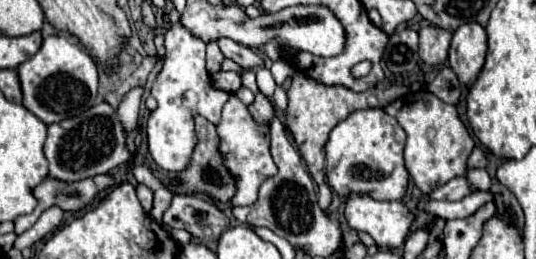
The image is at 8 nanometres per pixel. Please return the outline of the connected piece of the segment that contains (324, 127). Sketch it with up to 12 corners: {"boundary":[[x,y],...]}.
{"boundary":[[293,74],[285,126],[327,210],[325,140],[357,108],[385,108],[407,86],[353,92]]}

